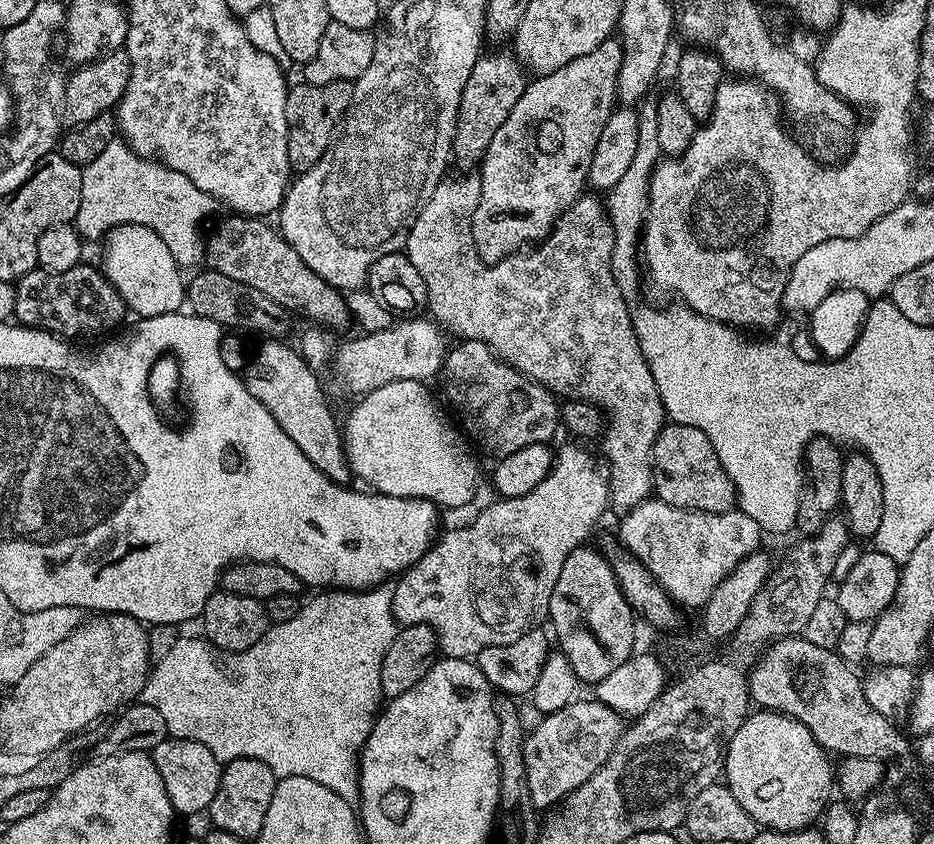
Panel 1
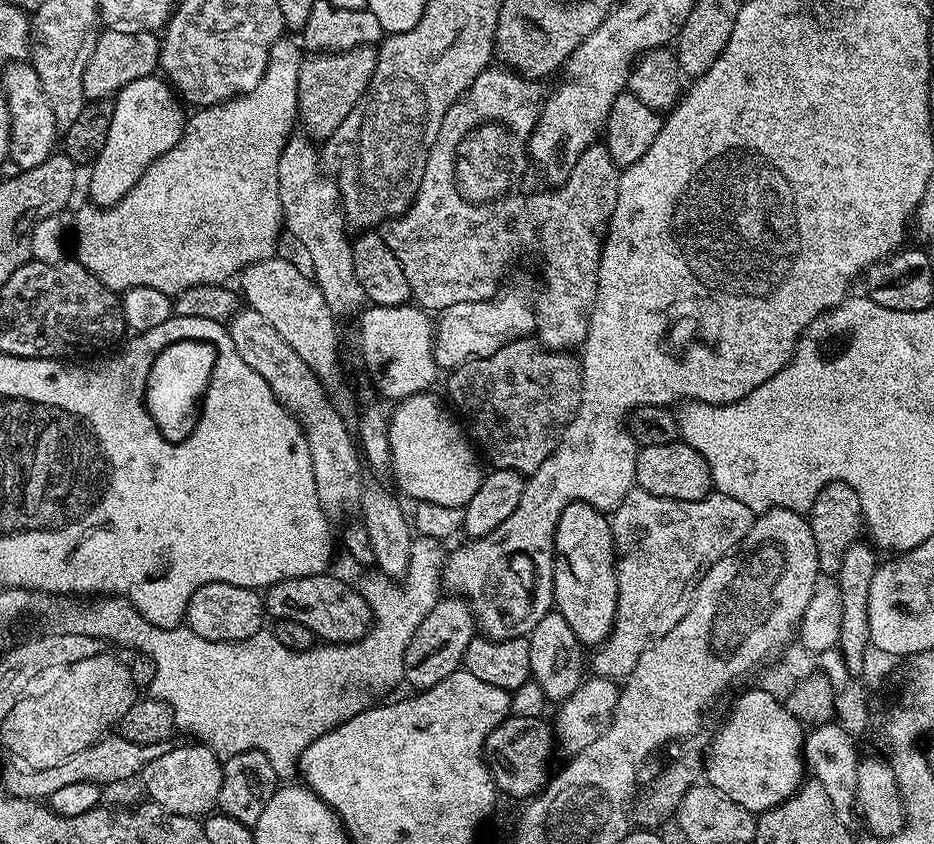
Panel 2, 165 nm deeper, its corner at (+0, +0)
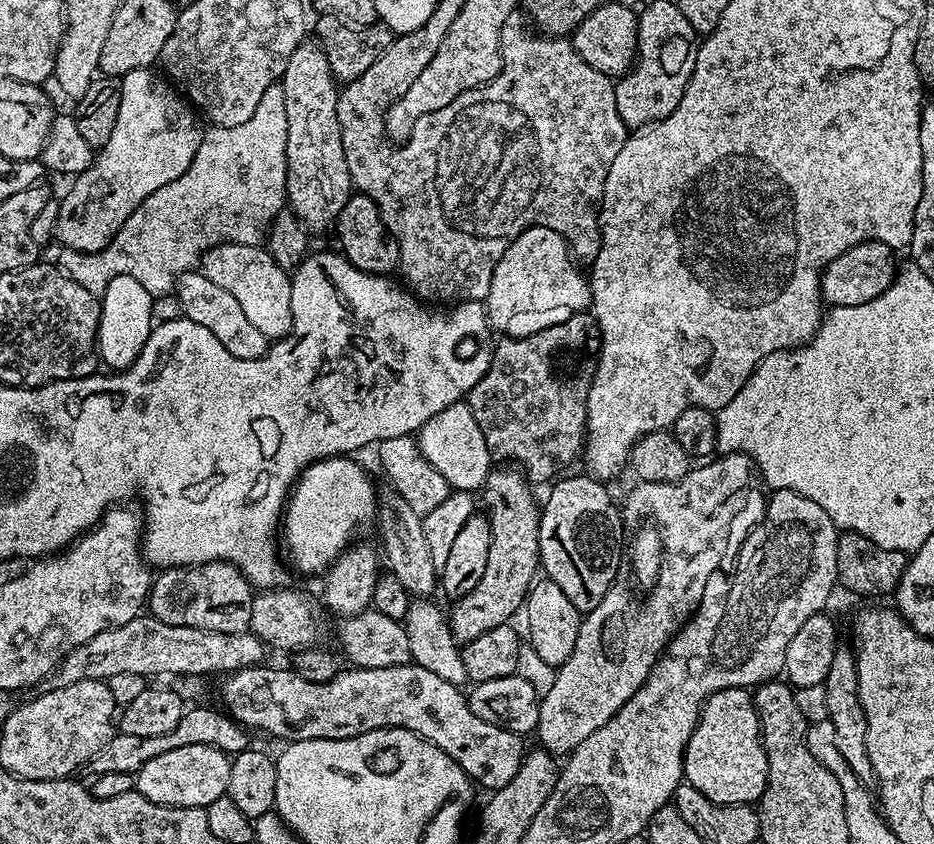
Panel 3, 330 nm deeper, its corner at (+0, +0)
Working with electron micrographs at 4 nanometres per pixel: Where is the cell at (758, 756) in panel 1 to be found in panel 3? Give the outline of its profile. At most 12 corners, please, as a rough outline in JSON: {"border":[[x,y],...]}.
{"border":[[749,689],[718,690],[684,747],[684,780],[755,805],[768,759]]}

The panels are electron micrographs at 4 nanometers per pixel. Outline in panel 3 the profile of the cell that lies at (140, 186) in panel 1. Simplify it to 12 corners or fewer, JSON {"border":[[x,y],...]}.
{"border":[[279,82],[209,127],[182,178],[100,252],[54,257],[103,294],[153,298],[219,244],[260,244],[287,194]]}

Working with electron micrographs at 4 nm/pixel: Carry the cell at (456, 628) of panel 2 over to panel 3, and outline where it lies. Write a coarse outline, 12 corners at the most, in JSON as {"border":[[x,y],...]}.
{"border":[[516,466],[482,495],[490,558],[451,605],[457,641],[509,623],[540,568],[540,510]]}

